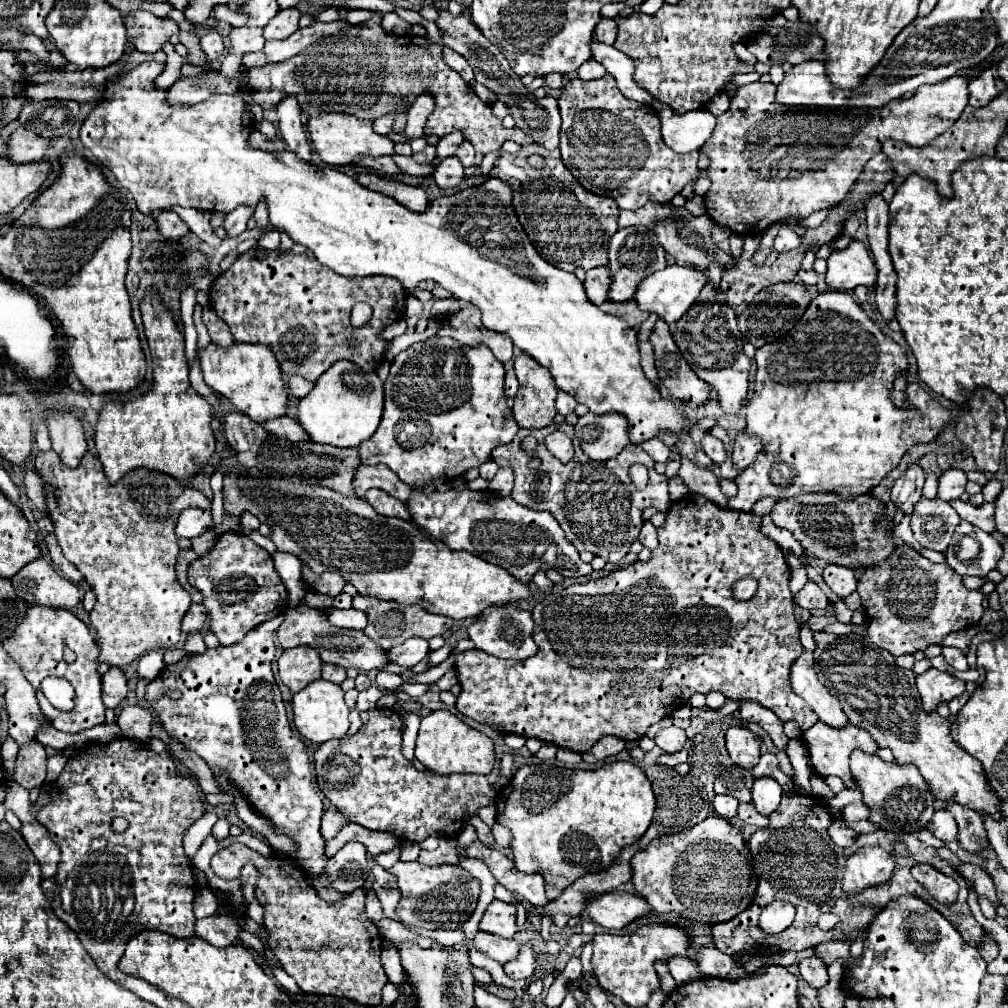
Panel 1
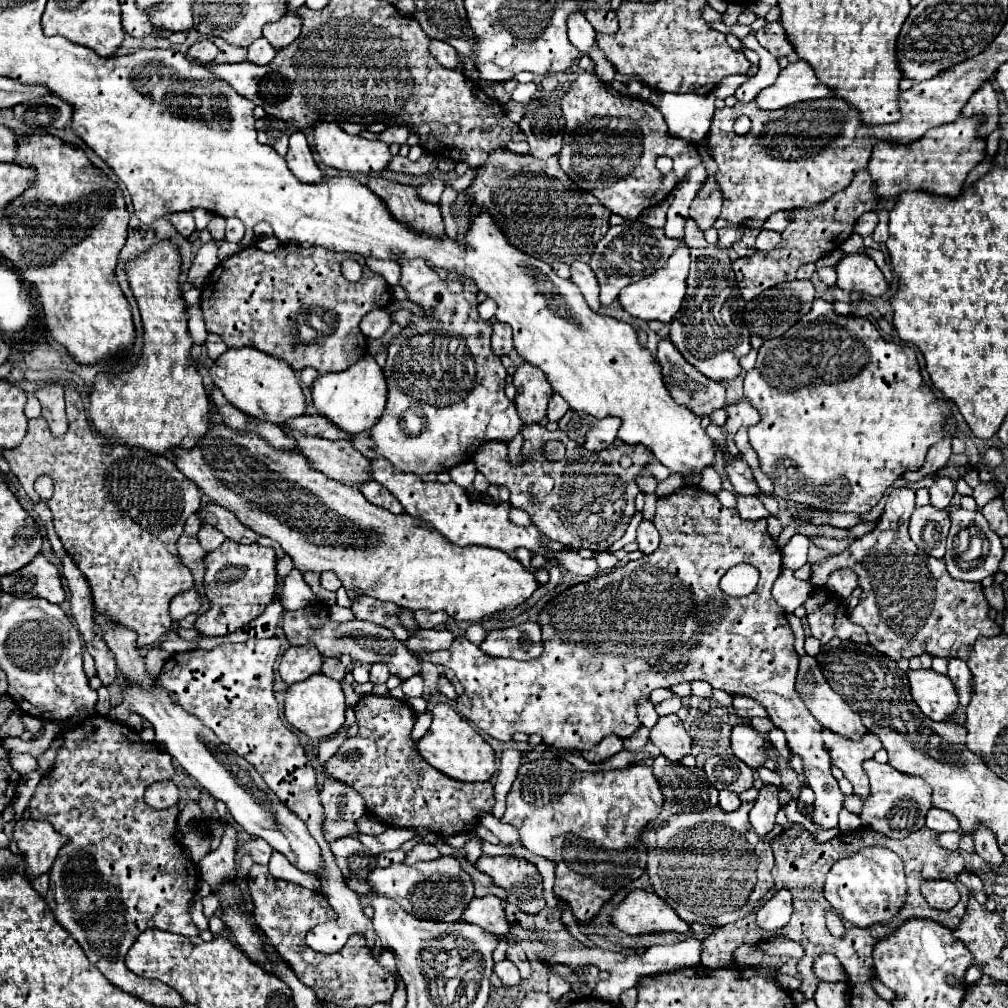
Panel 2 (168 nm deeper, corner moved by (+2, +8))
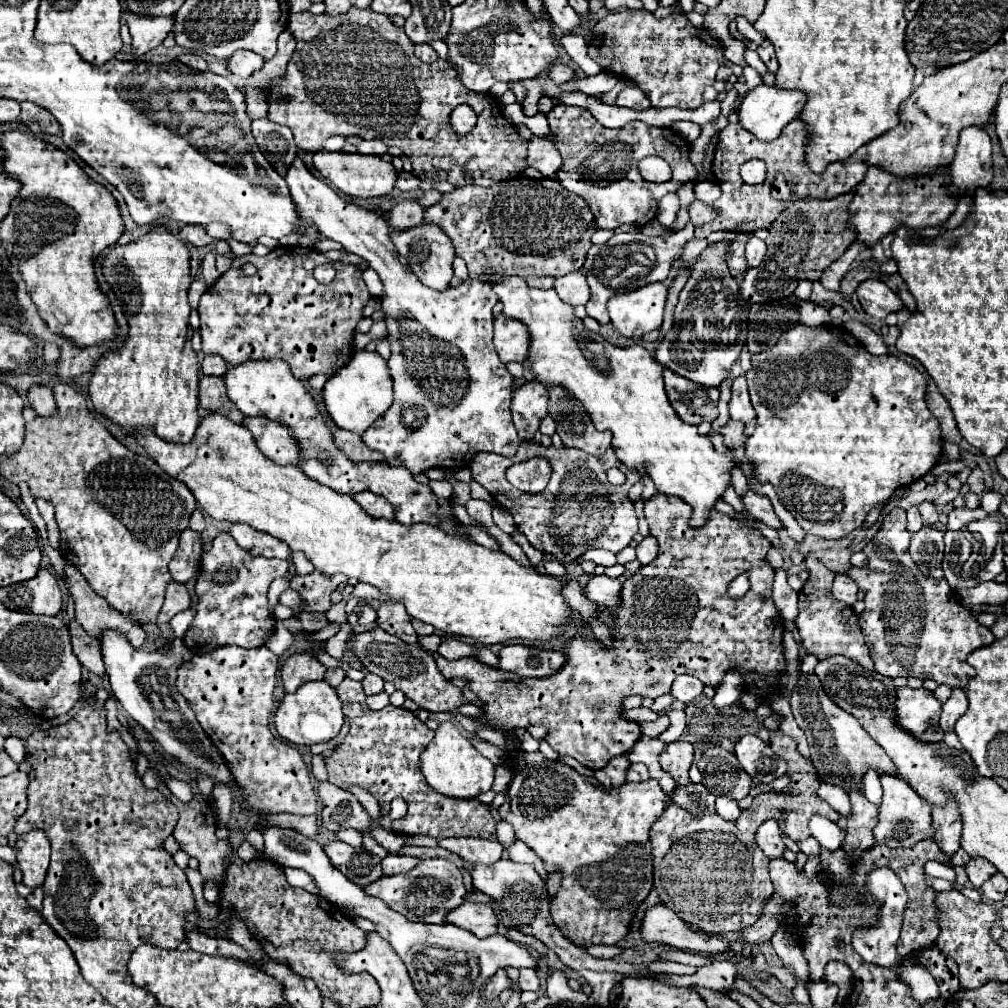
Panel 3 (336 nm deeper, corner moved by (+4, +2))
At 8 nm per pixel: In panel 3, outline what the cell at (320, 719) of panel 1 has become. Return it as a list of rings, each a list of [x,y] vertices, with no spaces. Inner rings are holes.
[[[326,681],[306,683],[302,687],[298,687],[294,693],[286,693],[282,699],[282,705],[278,707],[276,717],[274,717],[278,735],[296,745],[326,743],[338,735],[342,723],[344,723],[342,701],[338,699],[336,689],[330,687]]]

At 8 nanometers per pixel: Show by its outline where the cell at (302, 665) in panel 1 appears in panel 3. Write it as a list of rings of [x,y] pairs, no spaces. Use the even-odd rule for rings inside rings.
[[[294,653],[284,661],[280,673],[282,673],[282,683],[286,693],[292,693],[308,681],[324,679],[326,667],[310,653]]]

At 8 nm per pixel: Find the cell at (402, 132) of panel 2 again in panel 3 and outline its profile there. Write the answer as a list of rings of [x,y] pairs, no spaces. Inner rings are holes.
[[[362,141],[358,145],[358,153],[364,155],[384,155],[388,151],[388,147],[384,145],[384,141]]]

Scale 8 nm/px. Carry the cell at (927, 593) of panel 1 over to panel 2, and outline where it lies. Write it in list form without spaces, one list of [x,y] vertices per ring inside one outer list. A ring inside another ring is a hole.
[[[892,489],[886,499],[884,513],[880,521],[876,523],[874,531],[858,537],[844,553],[832,555],[826,559],[820,559],[818,563],[812,565],[812,585],[824,585],[830,577],[830,573],[848,567],[858,575],[858,583],[862,587],[862,597],[858,607],[850,613],[850,619],[858,625],[862,625],[868,633],[870,645],[886,655],[892,661],[900,659],[910,659],[910,657],[920,657],[920,655],[930,655],[930,657],[942,657],[942,659],[962,659],[966,661],[974,641],[980,635],[1000,635],[1002,629],[1000,625],[988,617],[990,605],[982,593],[980,583],[970,583],[970,581],[960,581],[952,579],[946,571],[946,565],[942,559],[932,559],[930,555],[924,555],[920,551],[910,535],[908,535],[908,519],[914,511],[914,489]]]

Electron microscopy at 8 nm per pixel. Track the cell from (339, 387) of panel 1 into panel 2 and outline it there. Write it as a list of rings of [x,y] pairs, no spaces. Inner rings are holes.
[[[372,355],[358,359],[346,371],[320,375],[312,387],[312,401],[318,413],[328,417],[332,423],[336,423],[340,429],[344,429],[350,435],[358,435],[370,429],[372,425],[376,425],[376,421],[382,417],[382,411],[386,407],[386,395],[388,389],[386,389],[384,373]]]

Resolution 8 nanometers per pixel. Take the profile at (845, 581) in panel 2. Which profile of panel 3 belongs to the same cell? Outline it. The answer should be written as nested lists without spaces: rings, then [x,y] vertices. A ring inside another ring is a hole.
[[[836,573],[834,585],[832,585],[832,595],[846,605],[854,605],[856,603],[856,593],[858,593],[858,585],[848,575]]]

